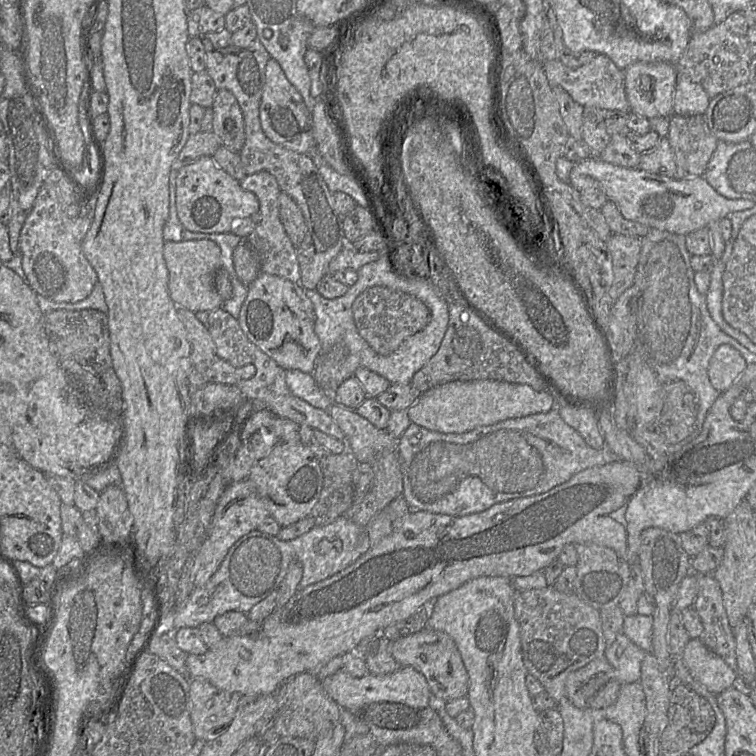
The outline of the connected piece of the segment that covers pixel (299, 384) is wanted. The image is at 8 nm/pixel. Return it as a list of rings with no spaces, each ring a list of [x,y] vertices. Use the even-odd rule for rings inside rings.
[[[300,370],[286,371],[286,384],[291,393],[314,407],[328,411],[334,403],[332,395],[321,389],[311,373]]]

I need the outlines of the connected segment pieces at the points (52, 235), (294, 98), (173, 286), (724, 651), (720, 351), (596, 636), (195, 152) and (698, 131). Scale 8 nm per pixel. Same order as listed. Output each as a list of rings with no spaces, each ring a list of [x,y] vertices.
[[[54,179],[42,184],[19,235],[25,280],[36,294],[67,303],[80,302],[90,295],[98,276],[83,253],[82,241],[91,223],[92,219],[86,215],[69,218],[61,211]]]
[[[270,58],[265,66],[265,82],[259,105],[259,119],[266,137],[273,143],[299,154],[315,147],[312,117],[296,88],[288,81],[280,65]]]
[[[166,241],[163,255],[169,272],[169,294],[178,307],[184,307],[191,312],[213,311],[221,307],[223,301],[215,290],[213,278],[215,272],[222,267],[222,261],[220,248],[214,241]]]
[[[698,574],[698,587],[698,595],[692,607],[703,625],[699,639],[737,672],[736,642],[723,604],[720,585],[712,574]]]
[[[721,344],[710,359],[710,382],[717,391],[723,393],[738,380],[747,366],[737,349],[729,344]]]
[[[552,585],[542,589],[515,590],[513,606],[519,624],[524,666],[558,704],[565,696],[568,675],[604,656],[607,645],[599,611],[575,593],[559,592]]]
[[[212,131],[190,134],[184,147],[173,161],[171,169],[179,171],[200,157],[212,157],[220,146],[222,146],[221,139]]]
[[[672,115],[666,138],[674,153],[677,179],[702,176],[719,142],[704,115]]]

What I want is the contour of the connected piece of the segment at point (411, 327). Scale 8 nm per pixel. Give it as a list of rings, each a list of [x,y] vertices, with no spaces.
[[[382,286],[363,291],[353,302],[352,313],[359,334],[380,355],[394,352],[406,338],[422,330],[430,320],[430,312],[422,301]]]

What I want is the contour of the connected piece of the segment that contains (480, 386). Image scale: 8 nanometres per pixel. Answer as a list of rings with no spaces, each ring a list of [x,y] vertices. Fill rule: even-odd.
[[[495,380],[453,381],[421,394],[407,413],[411,422],[430,431],[460,434],[510,418],[546,413],[556,406],[550,390],[535,391],[528,385]]]

